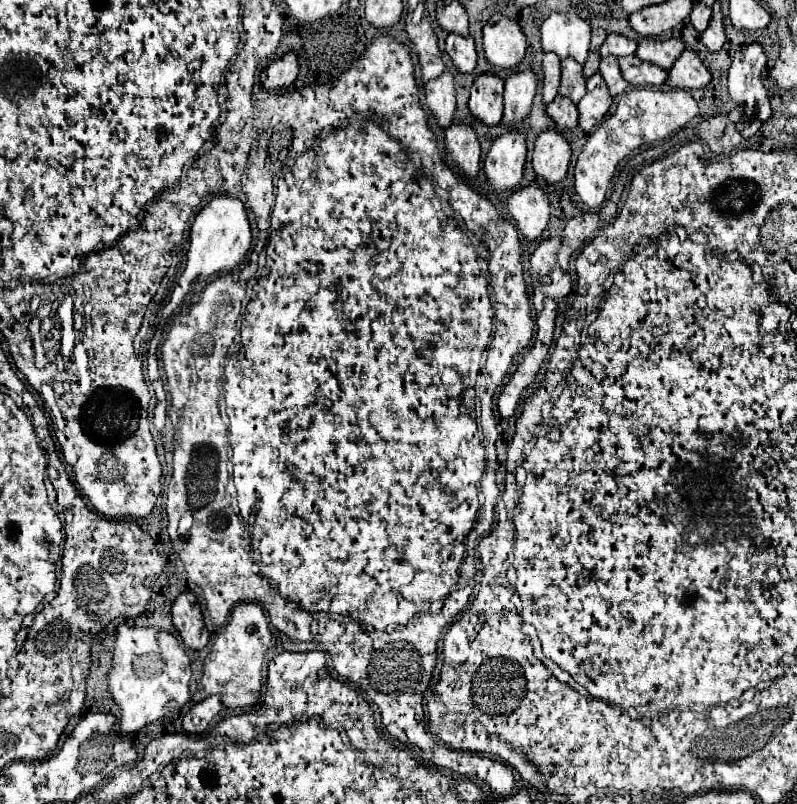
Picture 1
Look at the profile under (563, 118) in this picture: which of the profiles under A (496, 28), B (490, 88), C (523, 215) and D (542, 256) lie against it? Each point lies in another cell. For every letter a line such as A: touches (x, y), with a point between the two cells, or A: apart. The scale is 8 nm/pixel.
A: apart
B: apart
C: apart
D: apart

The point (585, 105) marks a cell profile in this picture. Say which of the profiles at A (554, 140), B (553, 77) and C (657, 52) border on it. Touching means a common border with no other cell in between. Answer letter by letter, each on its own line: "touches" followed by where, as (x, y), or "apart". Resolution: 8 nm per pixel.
A: apart
B: apart
C: apart

